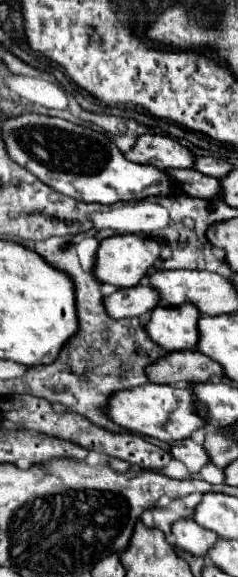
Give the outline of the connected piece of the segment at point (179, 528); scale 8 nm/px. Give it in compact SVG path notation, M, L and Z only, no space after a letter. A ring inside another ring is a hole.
M193 519L177 521L173 525L173 535L175 535L177 547L181 547L183 551L189 551L197 557L205 557L219 539L219 535L215 531L207 531L205 527L199 527Z

